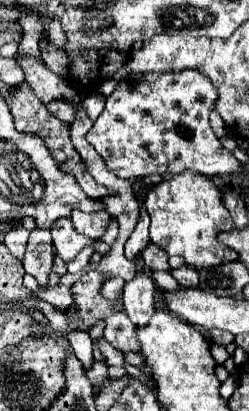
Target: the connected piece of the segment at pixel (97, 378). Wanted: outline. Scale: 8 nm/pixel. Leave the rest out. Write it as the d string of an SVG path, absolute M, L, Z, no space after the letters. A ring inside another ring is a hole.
M93 361L91 369L87 369L89 377L93 377L93 391L97 393L101 381L107 377L107 363L105 361Z

